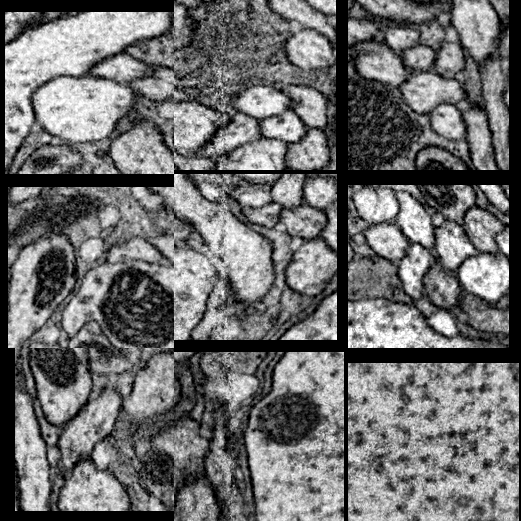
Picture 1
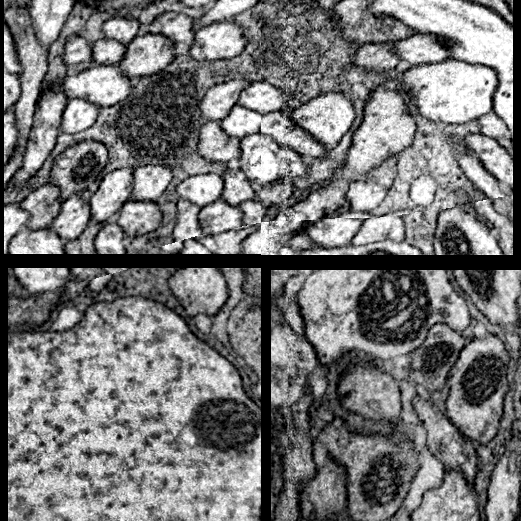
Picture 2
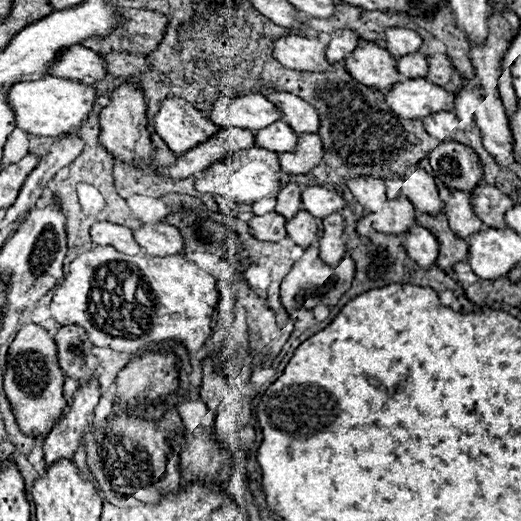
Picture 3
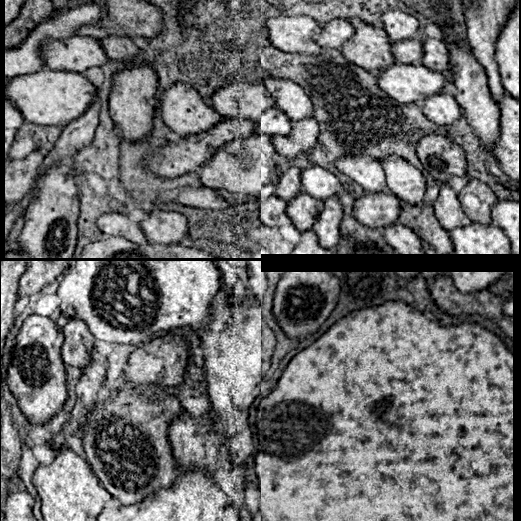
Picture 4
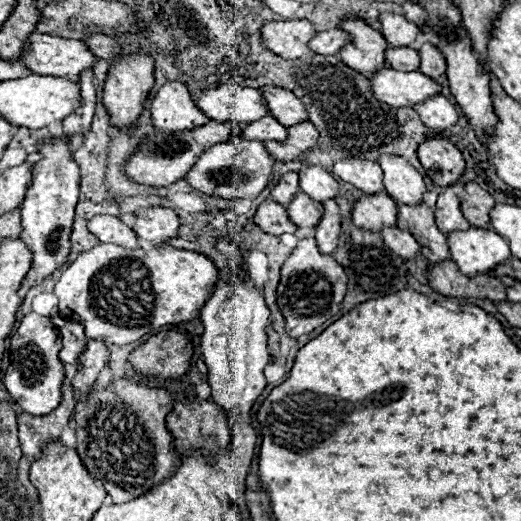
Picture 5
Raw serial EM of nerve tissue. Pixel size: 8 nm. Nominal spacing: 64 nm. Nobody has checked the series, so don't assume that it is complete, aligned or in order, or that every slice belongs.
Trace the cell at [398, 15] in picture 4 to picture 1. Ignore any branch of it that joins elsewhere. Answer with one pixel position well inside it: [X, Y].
[400, 37]

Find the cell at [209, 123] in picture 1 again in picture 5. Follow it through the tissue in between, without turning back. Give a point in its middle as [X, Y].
[173, 110]

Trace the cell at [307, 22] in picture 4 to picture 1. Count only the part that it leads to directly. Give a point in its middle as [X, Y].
[307, 50]

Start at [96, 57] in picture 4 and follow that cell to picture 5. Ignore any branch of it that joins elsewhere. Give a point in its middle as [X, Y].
[45, 55]

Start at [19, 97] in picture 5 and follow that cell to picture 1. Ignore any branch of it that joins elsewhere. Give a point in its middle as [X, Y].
[80, 110]

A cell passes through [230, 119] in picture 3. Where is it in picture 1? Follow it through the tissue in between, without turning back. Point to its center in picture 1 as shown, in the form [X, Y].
[260, 102]

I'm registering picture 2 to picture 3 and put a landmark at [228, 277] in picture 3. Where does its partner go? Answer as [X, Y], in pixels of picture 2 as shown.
[288, 281]

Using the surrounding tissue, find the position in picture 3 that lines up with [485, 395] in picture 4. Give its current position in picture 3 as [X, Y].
[499, 378]

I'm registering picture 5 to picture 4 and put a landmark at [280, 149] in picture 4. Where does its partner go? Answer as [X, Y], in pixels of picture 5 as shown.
[283, 156]

